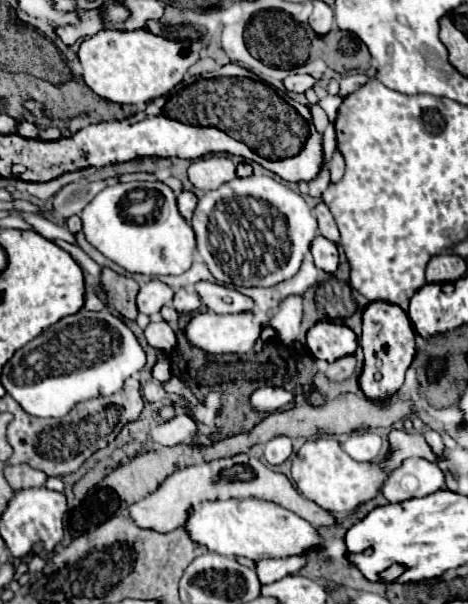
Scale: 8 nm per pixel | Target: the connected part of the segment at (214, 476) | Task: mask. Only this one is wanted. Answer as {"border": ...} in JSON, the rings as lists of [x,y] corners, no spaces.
{"border":[[[244,453],[228,457],[228,459],[216,459],[210,463],[192,465],[192,467],[172,473],[154,493],[150,493],[146,499],[142,499],[130,507],[130,517],[134,519],[134,523],[138,527],[154,529],[158,533],[168,533],[168,531],[176,529],[178,525],[182,525],[188,519],[188,513],[192,513],[192,509],[200,501],[218,501],[218,499],[232,499],[232,497],[234,499],[256,497],[256,499],[278,503],[284,509],[294,511],[296,515],[300,515],[302,519],[306,519],[308,523],[312,523],[316,527],[330,527],[336,523],[336,519],[332,517],[330,511],[326,511],[320,505],[316,505],[314,501],[306,499],[290,483],[290,479],[286,475],[272,471],[260,459],[244,455]]]}

